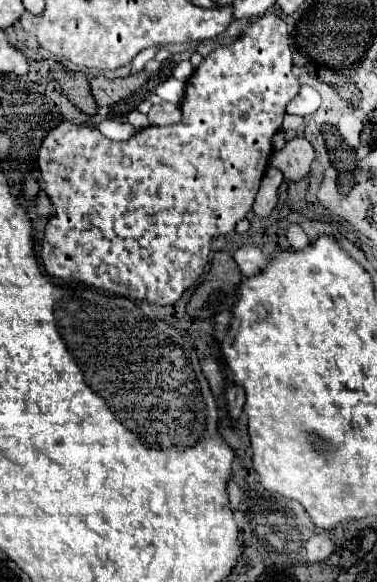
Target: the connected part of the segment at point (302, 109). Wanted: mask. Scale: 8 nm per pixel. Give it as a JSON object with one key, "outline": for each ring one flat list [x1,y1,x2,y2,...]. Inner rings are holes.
{"outline":[[302,85,300,93,288,103,286,113,306,117,306,115,312,115,318,107,320,107,320,95,318,95,318,91,308,87,308,85]]}

